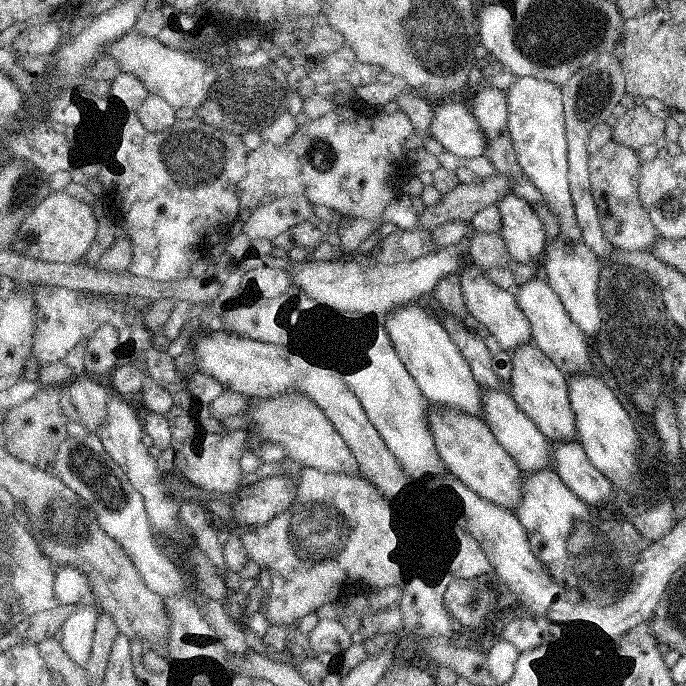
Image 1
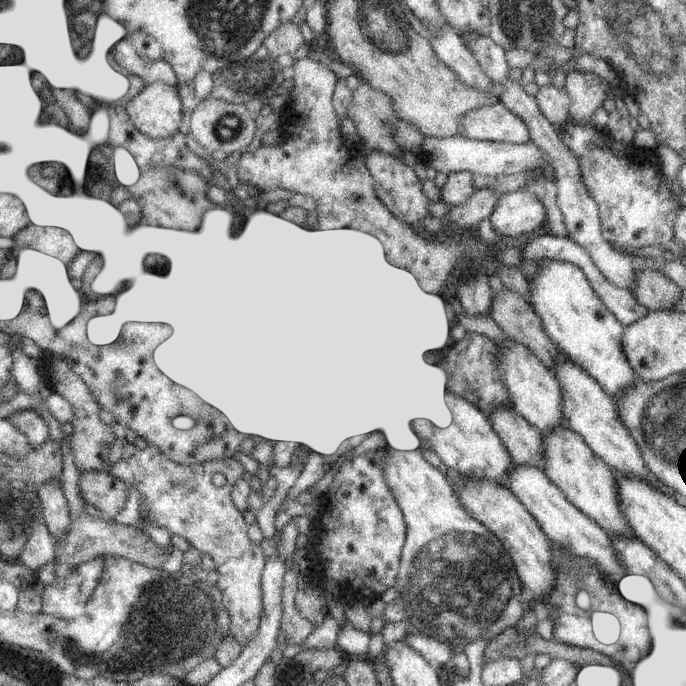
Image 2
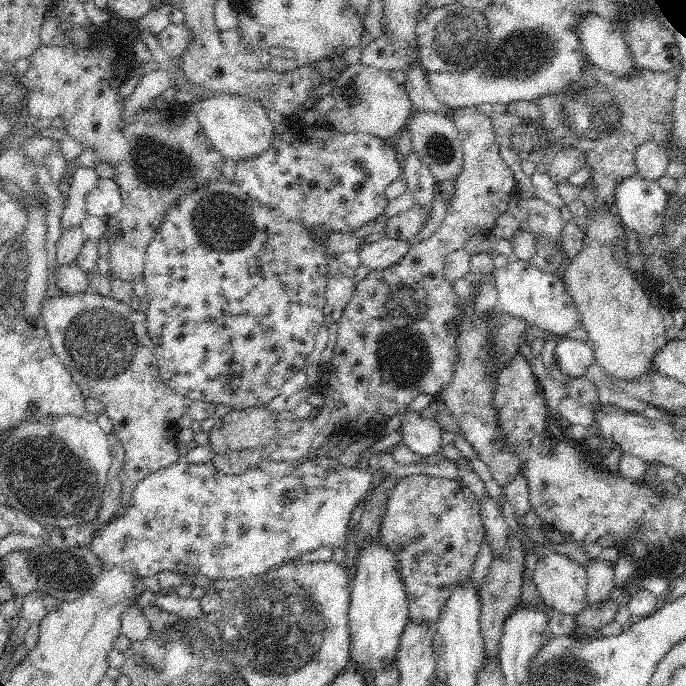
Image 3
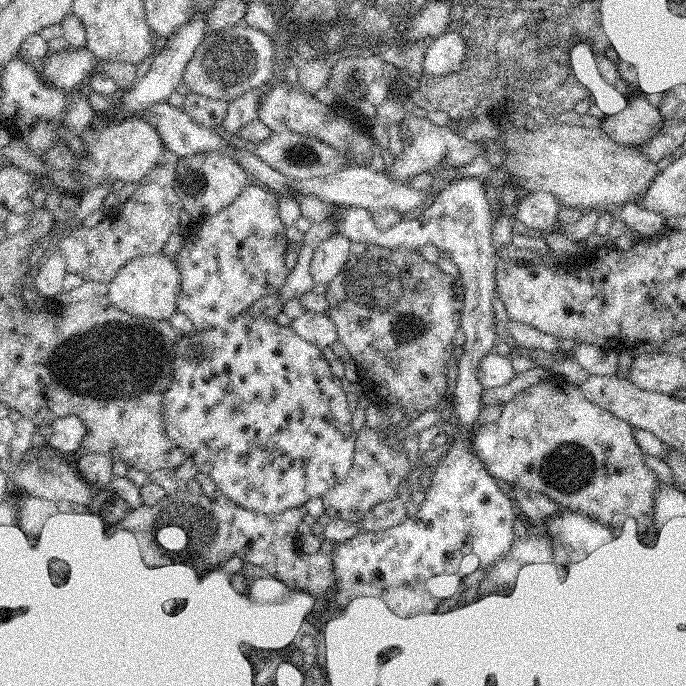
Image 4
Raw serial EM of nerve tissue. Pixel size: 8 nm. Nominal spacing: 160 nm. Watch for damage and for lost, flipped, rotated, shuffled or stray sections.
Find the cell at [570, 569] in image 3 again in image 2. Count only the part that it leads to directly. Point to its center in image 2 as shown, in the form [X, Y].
[664, 343]

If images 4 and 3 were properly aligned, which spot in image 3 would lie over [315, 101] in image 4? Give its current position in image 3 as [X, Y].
[495, 129]

